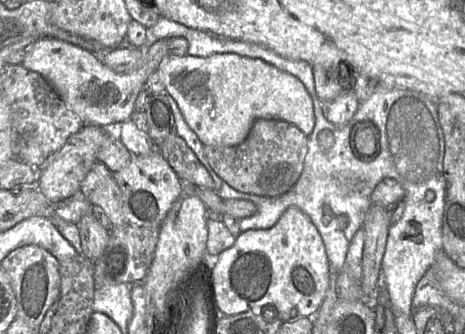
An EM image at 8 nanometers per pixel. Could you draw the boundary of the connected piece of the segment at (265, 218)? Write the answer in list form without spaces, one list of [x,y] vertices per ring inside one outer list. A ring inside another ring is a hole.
[[[159,17],[153,26],[147,28],[148,43],[172,37],[183,37],[188,41],[187,55],[189,56],[238,54],[261,59],[297,77],[312,99],[315,123],[308,136],[308,152],[304,168],[296,184],[288,192],[276,197],[264,197],[239,192],[224,181],[216,191],[224,200],[244,199],[256,205],[257,210],[253,215],[239,219],[241,232],[271,228],[288,207],[298,207],[309,216],[320,233],[329,261],[329,276],[330,272],[339,274],[344,267],[349,242],[357,230],[363,226],[366,213],[372,204],[371,194],[376,185],[386,177],[393,178],[402,185],[405,191],[405,209],[401,218],[389,227],[381,273],[387,283],[394,316],[412,316],[416,285],[432,266],[437,253],[443,250],[442,217],[446,189],[443,173],[445,141],[436,100],[411,90],[377,86],[366,101],[359,103],[349,123],[335,126],[323,114],[310,63],[283,57],[259,44],[217,37],[167,18]],[[366,120],[373,122],[380,133],[380,152],[369,162],[355,156],[350,145],[350,136],[353,130],[355,132],[355,126]],[[323,130],[330,130],[333,133],[334,144],[329,149],[322,149],[318,143],[318,134]],[[340,215],[346,215],[349,218],[349,224],[344,230],[338,224]]]

